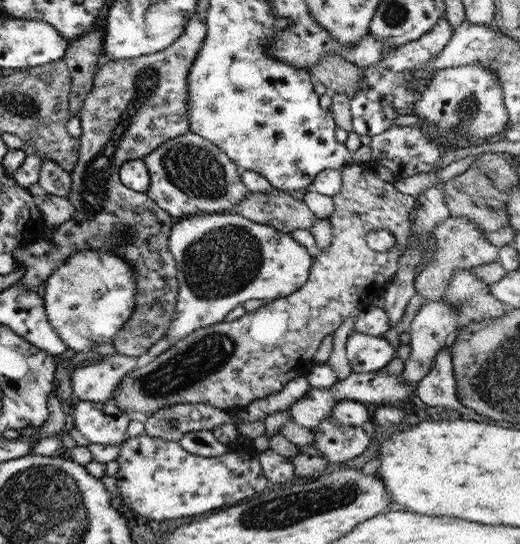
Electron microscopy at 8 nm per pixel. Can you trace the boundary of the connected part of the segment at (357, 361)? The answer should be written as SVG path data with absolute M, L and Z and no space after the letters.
M351 330L345 340L345 355L352 373L380 371L395 354L383 336L368 336Z

